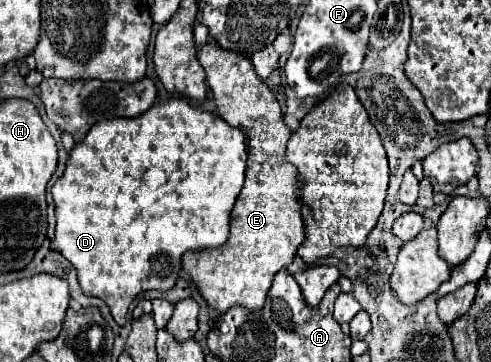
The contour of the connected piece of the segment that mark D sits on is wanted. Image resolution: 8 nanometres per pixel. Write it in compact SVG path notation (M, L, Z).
M168 99L168 101L152 105L152 109L148 109L148 113L134 117L134 119L100 121L100 125L94 125L88 131L84 141L76 143L76 147L72 149L72 153L68 157L64 175L52 187L52 197L54 197L54 205L56 205L56 237L52 239L50 247L54 251L62 253L74 265L74 269L78 273L78 281L86 295L100 297L102 301L106 301L106 305L110 307L110 313L118 325L124 325L124 317L128 313L130 301L134 301L134 297L138 297L142 291L150 291L150 289L168 291L176 285L178 273L182 269L182 261L180 261L182 253L186 253L190 249L194 249L194 251L216 249L226 243L228 233L230 233L230 213L232 213L236 197L244 185L244 169L246 169L246 143L244 141L246 141L244 133L238 127L224 123L220 117L216 117L208 111L202 111L200 107L196 107L184 99Z

